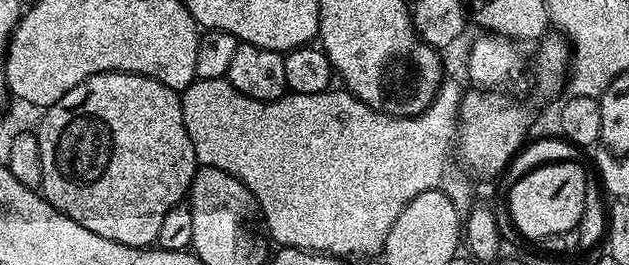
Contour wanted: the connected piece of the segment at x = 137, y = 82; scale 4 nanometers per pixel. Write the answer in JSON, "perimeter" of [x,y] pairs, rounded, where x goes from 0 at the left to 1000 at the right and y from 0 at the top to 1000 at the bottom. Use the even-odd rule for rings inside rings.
{"perimeter":[[[154,275],[134,298],[134,313],[114,328],[114,343],[102,355],[89,392],[72,415],[65,442],[67,475],[59,475],[57,498],[64,540],[64,615],[70,645],[64,725],[73,758],[102,811],[108,811],[108,826],[121,826],[127,857],[140,857],[140,872],[153,872],[153,887],[165,887],[165,902],[178,902],[178,917],[197,917],[203,932],[224,940],[243,928],[267,781],[280,781],[280,766],[291,758],[300,732],[308,657],[318,634],[315,589],[305,555],[305,521],[293,479],[288,362],[261,313],[221,275]]]}

